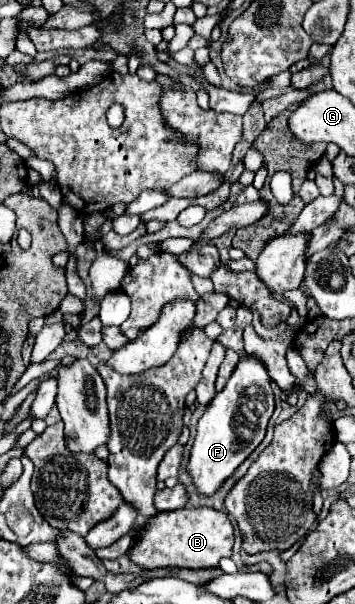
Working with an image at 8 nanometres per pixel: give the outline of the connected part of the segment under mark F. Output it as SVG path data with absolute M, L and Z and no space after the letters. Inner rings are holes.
M248 356L238 362L226 388L214 396L198 420L196 438L190 450L186 472L192 476L198 496L210 498L254 452L266 434L266 424L274 412L274 392L262 362Z

